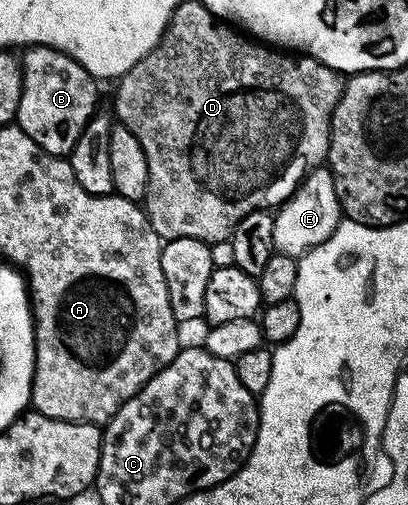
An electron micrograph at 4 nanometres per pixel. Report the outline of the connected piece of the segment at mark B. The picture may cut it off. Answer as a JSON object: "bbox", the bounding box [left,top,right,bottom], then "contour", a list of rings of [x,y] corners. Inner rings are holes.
{"bbox":[17,44,99,157],"contour":[[[37,44],[22,53],[23,93],[17,123],[41,150],[54,156],[70,157],[81,130],[95,115],[99,104],[99,88],[96,77],[85,70],[71,56],[61,50]],[[96,84],[96,85],[95,85]],[[99,104],[99,105],[98,105]]]}

